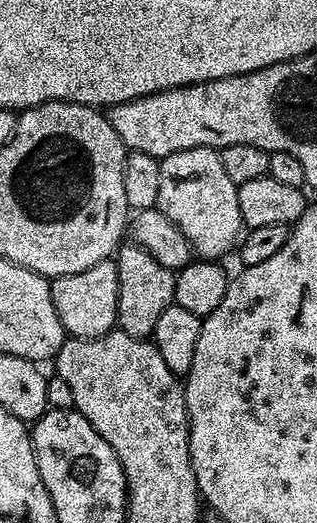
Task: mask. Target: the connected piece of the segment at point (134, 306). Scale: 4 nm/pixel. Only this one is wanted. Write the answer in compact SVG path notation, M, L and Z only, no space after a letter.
M137 245L119 246L116 252L118 265L118 321L117 330L128 333L137 339L150 339L156 329L156 321L174 303L174 290L176 281L175 272L164 269L152 253Z

